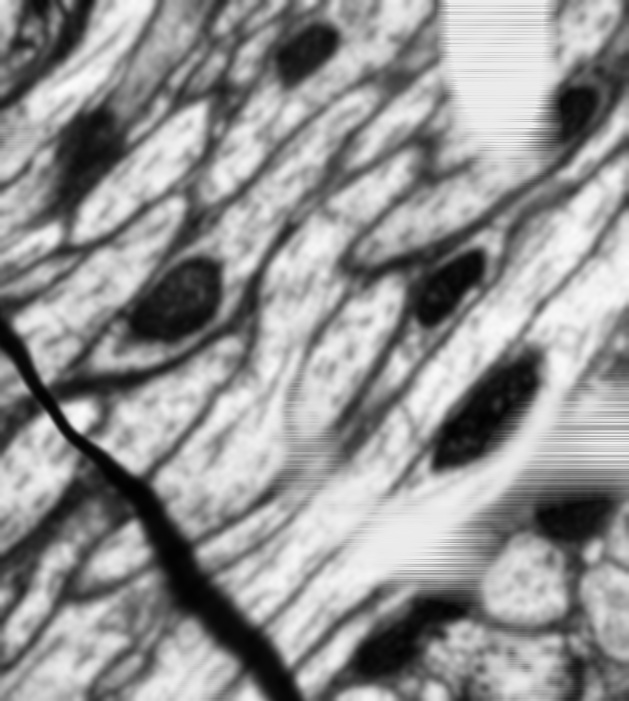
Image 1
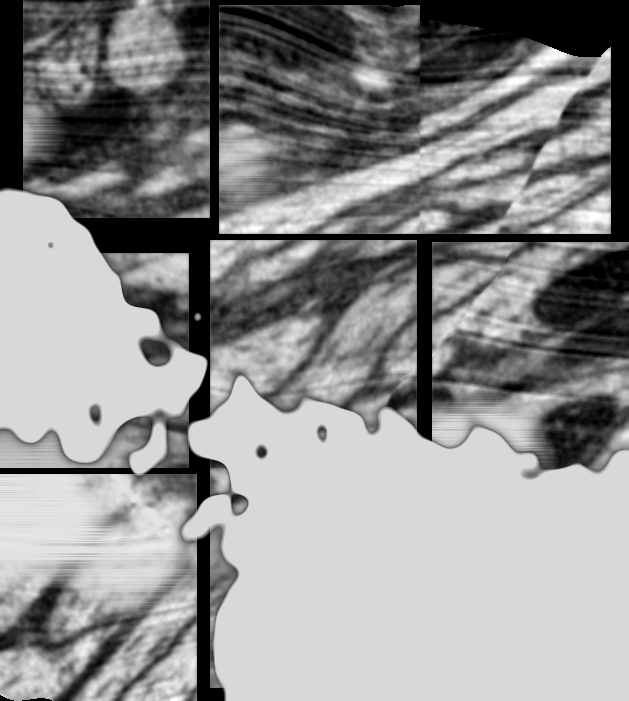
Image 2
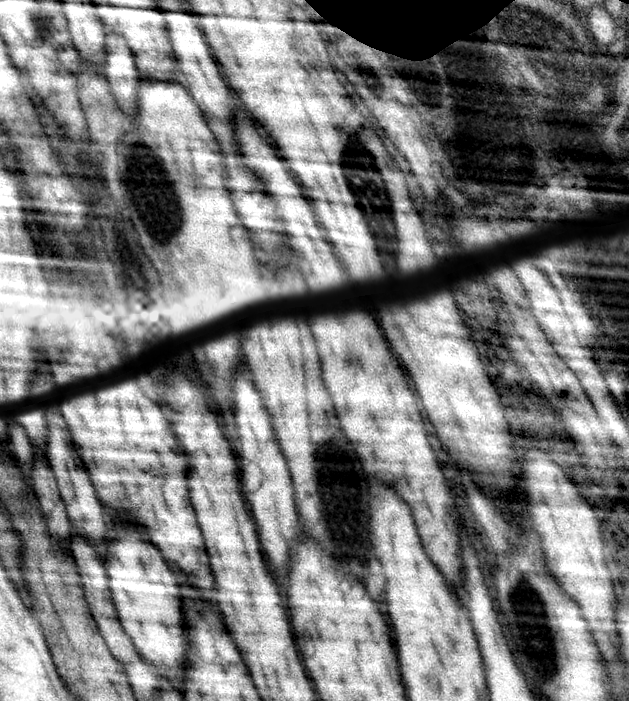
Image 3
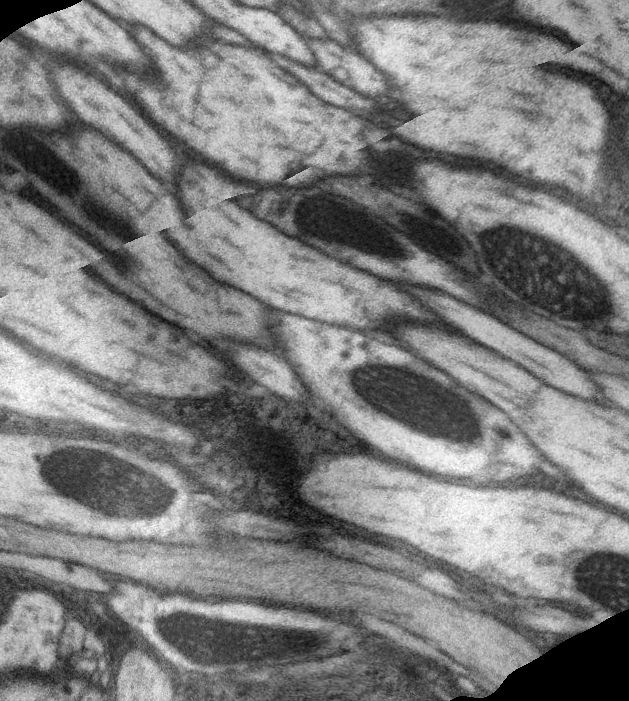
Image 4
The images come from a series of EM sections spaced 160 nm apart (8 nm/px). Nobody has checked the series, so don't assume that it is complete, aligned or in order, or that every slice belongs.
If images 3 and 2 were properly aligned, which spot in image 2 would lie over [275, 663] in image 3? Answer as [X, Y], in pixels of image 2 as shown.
[142, 652]

